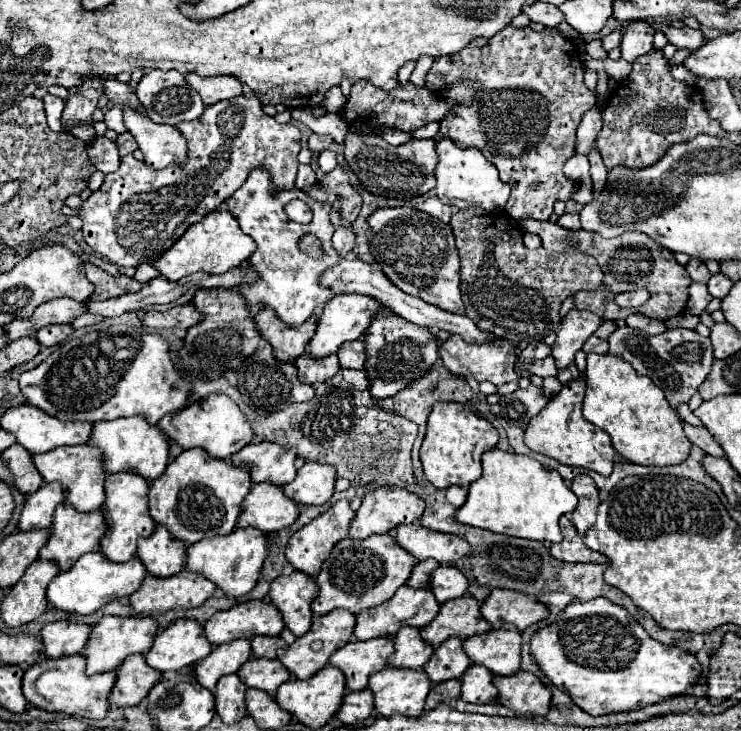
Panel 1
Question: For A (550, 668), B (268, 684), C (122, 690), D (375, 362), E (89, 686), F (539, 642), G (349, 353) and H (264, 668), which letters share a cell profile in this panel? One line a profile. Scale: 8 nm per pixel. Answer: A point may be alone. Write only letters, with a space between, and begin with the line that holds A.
A F
B H
C
D
E
G

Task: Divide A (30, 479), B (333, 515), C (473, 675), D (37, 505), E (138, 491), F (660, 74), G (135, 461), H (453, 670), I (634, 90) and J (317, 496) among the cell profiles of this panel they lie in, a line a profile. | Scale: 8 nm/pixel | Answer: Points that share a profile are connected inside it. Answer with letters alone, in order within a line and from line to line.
A
B
C
D
E
F I
G
H
J

